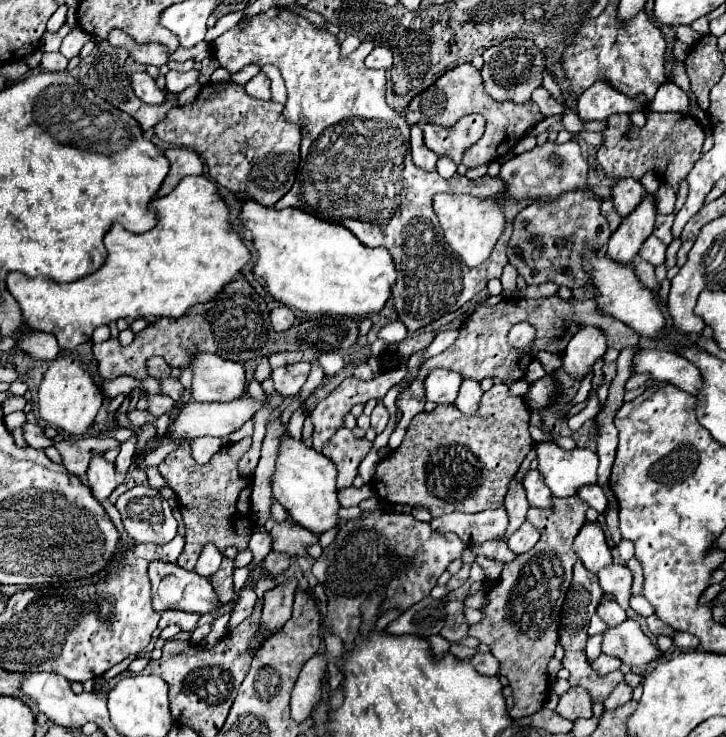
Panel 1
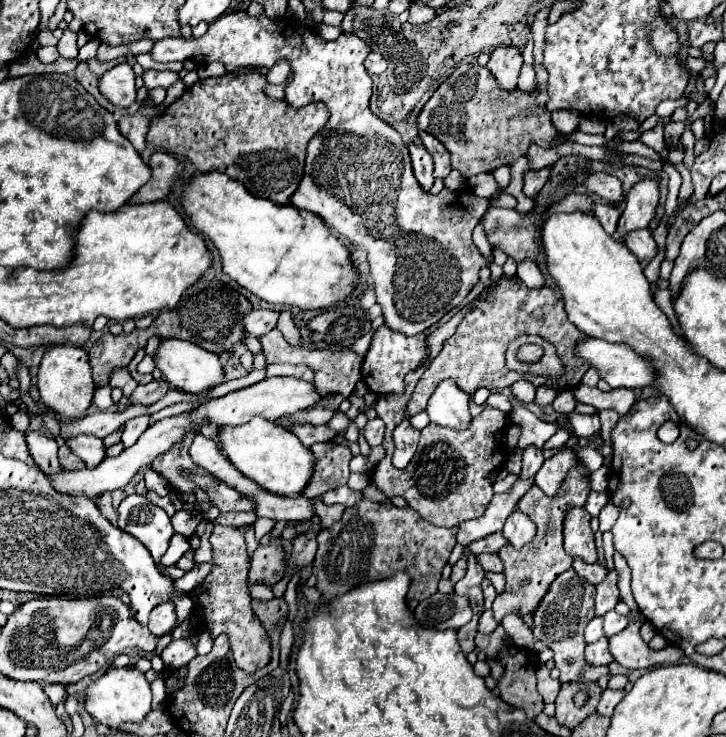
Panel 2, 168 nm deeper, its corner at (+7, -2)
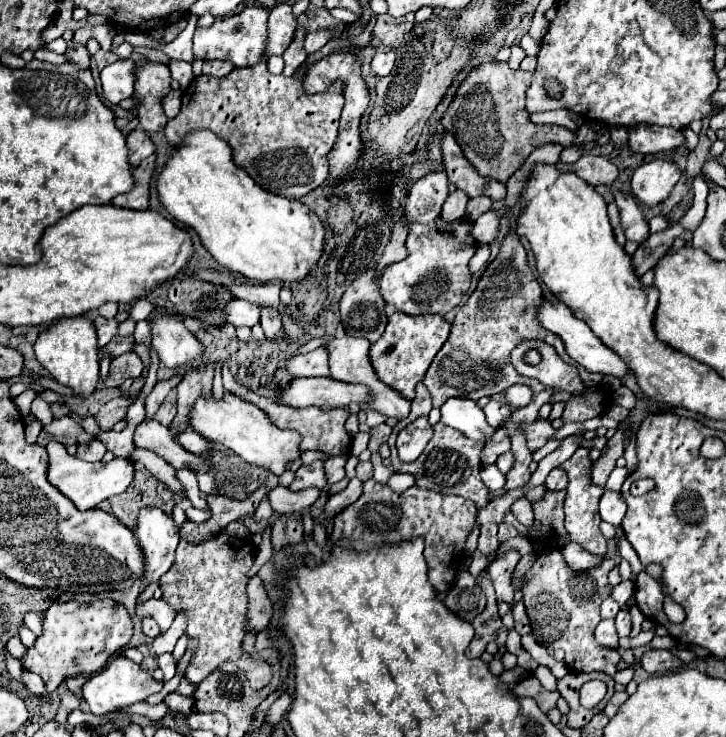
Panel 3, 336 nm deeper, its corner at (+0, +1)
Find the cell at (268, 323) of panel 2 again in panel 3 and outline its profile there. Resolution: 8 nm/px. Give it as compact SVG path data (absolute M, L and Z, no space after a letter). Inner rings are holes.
M235 300L235 302L231 302L231 306L227 306L227 320L237 328L241 328L241 326L253 328L261 320L261 310L259 310L259 306L251 304L251 302Z

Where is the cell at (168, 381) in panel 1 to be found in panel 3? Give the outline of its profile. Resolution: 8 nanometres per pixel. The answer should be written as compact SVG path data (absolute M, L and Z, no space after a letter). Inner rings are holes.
M119 396L115 400L109 400L107 404L103 404L103 408L99 410L99 414L95 416L101 430L111 430L113 424L117 424L121 418L127 416L127 406L133 404L139 396Z

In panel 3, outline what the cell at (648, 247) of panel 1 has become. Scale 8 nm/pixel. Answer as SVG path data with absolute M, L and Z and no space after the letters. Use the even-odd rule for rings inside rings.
M615 194L615 204L621 210L621 226L625 230L627 240L631 242L645 242L649 236L649 224L643 218L643 212L639 208L639 204L635 202L633 196L625 196L625 194Z

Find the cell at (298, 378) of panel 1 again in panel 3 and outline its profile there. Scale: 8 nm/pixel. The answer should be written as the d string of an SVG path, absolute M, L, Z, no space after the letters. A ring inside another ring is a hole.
M319 346L313 352L293 356L287 362L287 372L291 376L329 376L329 362L325 346Z

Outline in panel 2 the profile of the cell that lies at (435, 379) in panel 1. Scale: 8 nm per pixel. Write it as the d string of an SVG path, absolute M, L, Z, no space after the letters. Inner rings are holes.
M444 379L430 397L426 413L430 415L430 421L436 425L448 429L466 429L472 423L468 401L468 393L458 389L452 379Z

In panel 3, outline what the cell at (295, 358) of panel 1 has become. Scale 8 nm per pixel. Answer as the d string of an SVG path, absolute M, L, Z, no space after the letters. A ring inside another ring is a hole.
M261 308L261 328L265 332L267 338L283 338L287 340L285 336L285 330L283 330L283 324L279 322L279 314L275 314L275 310L263 310Z

